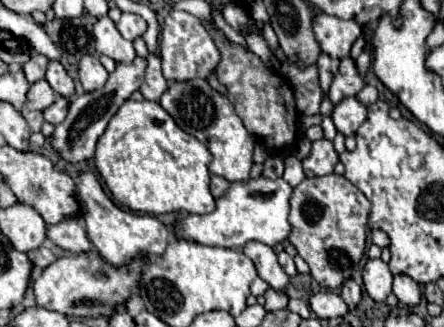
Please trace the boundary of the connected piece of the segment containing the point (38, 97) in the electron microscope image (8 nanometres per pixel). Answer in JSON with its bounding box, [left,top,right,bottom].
[26,80,56,110]

